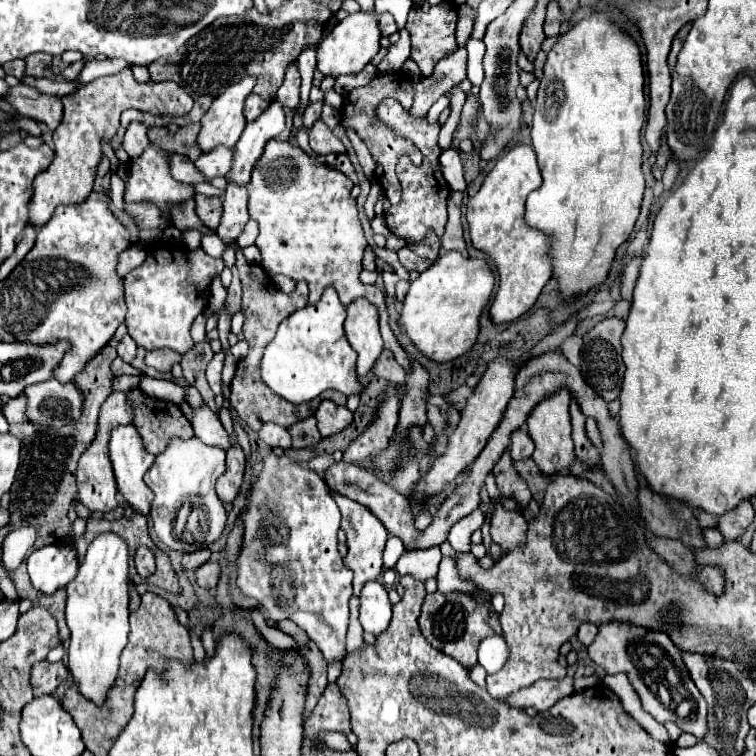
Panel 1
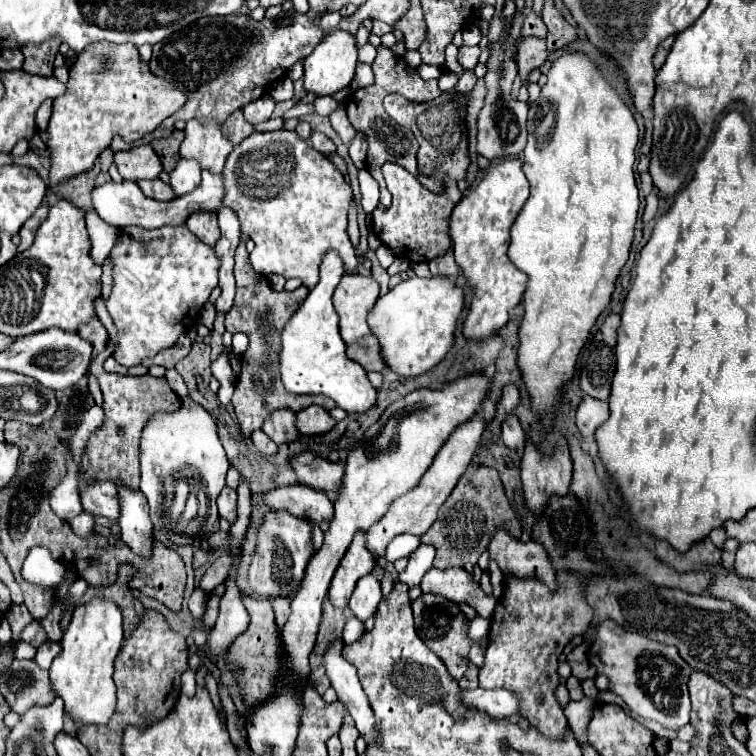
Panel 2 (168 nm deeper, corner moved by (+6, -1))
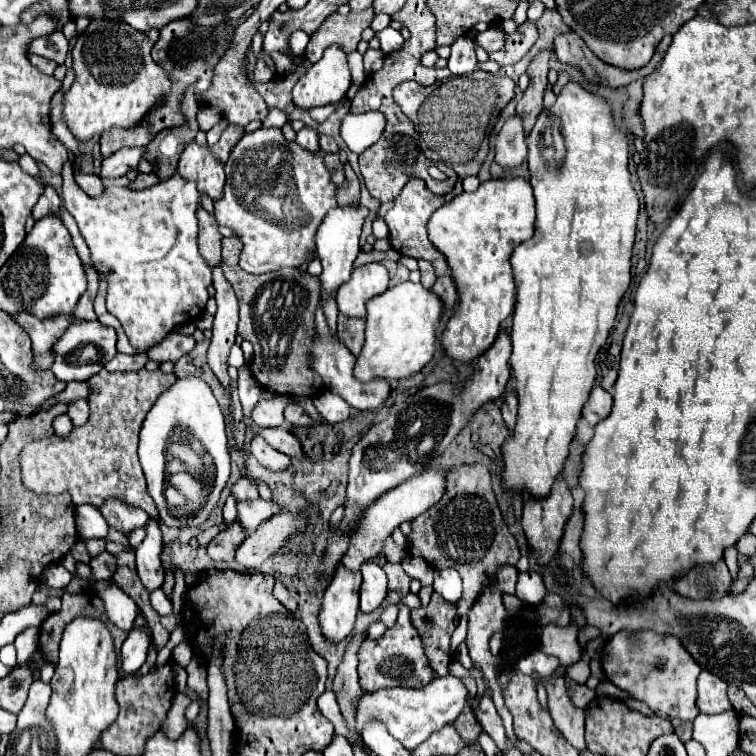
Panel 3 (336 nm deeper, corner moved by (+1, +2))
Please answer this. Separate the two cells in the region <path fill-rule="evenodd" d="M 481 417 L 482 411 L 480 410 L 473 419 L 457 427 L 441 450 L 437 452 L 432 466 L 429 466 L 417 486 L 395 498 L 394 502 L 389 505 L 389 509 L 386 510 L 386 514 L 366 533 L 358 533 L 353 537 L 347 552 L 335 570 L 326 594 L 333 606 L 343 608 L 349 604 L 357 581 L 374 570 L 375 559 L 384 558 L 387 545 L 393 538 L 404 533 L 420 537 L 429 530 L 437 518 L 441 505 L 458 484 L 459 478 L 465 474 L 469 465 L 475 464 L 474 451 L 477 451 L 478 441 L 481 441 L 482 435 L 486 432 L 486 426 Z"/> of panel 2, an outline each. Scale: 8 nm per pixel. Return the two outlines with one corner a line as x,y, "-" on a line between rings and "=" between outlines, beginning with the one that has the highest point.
480,410
473,419
457,427
441,450
437,452
432,466
429,466
417,486
395,498
394,502
389,505
389,509
386,510
386,514
369,528
365,535
365,546
374,559
384,558
387,545
393,538
404,533
420,537
429,530
437,518
441,505
458,484
459,478
465,474
469,465
475,464
474,451
477,451
478,441
481,441
482,435
486,432
486,426
484,426
481,417
482,411
=
358,533
353,537
331,579
326,596
335,607
347,606
357,581
374,570
375,559
365,546
365,535

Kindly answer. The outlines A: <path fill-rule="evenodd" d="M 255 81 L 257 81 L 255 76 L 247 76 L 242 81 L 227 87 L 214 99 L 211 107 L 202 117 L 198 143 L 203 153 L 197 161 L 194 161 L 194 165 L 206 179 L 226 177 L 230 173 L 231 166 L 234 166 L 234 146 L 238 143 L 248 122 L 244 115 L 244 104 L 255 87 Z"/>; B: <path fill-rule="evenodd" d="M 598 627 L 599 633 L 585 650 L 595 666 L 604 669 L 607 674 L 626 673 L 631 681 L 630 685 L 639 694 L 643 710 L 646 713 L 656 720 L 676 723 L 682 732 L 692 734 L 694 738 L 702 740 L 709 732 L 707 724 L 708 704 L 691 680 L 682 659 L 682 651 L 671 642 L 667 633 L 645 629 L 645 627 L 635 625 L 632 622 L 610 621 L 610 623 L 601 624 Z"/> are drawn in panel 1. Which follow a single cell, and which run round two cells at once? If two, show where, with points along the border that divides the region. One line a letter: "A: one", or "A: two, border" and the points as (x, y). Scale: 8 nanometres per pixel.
A: two, border (233, 148), (219, 144), (211, 150), (203, 152)
B: one

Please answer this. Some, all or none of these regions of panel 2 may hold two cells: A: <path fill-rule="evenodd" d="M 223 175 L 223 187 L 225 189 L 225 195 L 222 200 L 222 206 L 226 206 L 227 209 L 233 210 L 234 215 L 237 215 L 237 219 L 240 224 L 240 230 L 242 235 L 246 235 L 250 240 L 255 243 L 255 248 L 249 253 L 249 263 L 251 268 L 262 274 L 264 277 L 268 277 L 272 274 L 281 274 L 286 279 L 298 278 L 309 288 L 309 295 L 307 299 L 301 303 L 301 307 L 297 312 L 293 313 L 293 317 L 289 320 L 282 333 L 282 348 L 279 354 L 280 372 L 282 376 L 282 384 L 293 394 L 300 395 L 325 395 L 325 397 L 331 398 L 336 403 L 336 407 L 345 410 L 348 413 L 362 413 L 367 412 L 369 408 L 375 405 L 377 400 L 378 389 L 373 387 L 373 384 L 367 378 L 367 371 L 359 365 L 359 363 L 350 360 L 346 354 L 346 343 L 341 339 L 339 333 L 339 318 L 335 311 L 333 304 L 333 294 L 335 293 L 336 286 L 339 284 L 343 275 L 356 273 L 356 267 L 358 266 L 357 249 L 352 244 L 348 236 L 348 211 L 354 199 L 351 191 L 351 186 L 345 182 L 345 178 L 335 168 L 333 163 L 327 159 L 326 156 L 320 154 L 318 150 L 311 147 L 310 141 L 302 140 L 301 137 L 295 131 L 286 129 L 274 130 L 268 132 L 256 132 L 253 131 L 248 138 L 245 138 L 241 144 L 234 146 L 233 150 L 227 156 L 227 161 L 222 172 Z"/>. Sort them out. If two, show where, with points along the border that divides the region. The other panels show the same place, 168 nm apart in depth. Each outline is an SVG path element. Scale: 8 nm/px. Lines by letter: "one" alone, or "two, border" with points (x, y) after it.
A: two, border (346, 274), (339, 254), (332, 248), (322, 257), (318, 265), (318, 281), (310, 291)

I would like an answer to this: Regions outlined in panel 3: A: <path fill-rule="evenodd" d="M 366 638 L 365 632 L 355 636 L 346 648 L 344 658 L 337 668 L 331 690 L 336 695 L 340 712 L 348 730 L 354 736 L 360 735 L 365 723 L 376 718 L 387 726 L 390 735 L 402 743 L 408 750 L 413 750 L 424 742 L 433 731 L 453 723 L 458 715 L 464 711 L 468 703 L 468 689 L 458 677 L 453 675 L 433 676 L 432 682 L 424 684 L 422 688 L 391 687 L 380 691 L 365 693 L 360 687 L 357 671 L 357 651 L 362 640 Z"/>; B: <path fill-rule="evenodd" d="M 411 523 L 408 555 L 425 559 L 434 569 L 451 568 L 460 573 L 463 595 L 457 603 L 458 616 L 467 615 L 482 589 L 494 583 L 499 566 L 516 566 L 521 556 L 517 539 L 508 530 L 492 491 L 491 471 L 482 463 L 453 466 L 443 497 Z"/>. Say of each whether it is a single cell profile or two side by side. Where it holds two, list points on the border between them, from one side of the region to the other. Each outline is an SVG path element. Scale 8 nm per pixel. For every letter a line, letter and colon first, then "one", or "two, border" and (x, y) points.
A: two, border (365, 693), (355, 704), (354, 729), (357, 734)
B: one

